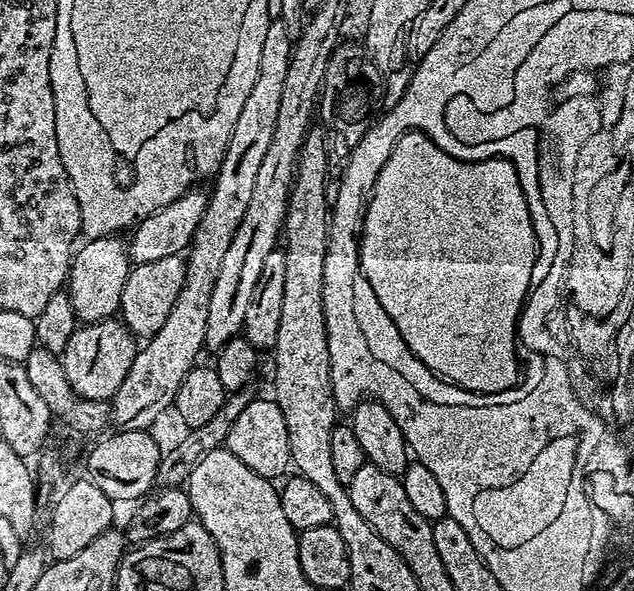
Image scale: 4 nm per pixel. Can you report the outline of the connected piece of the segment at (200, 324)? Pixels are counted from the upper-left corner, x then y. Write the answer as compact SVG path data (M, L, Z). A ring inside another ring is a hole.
M270 19L259 58L259 75L255 77L255 86L251 86L251 94L243 98L243 110L239 118L235 118L223 162L211 180L213 189L207 192L207 210L203 218L199 218L193 242L184 257L183 290L179 290L179 298L175 298L175 306L171 306L167 322L163 322L157 333L138 347L135 362L131 362L131 370L127 378L123 378L123 386L119 386L111 401L111 420L118 429L152 429L152 424L164 414L165 408L174 407L179 386L183 386L187 374L198 363L197 355L205 348L211 290L215 290L215 278L219 278L227 246L231 246L231 238L235 238L235 230L239 230L239 222L243 222L243 213L250 202L259 166L267 154L271 137L275 135L275 118L279 115L283 82L287 79L287 66L291 66L294 43L281 19Z

